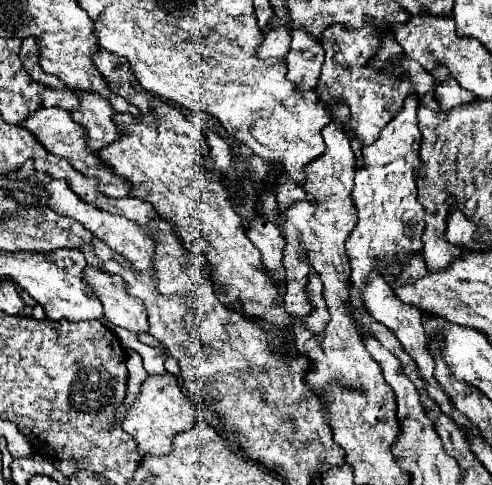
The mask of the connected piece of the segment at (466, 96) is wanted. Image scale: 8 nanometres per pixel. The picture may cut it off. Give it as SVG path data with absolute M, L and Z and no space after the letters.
M438 68L432 72L436 86L434 94L436 100L442 104L442 108L454 108L454 104L464 104L466 100L474 100L476 96L464 88L458 86L458 82L450 76L446 76L446 68Z

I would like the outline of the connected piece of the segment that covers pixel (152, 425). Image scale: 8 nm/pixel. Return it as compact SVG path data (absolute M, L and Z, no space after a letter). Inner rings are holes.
M148 376L142 384L138 400L130 406L126 420L122 422L124 432L128 432L136 444L138 450L150 456L166 456L174 450L172 442L178 432L184 432L188 428L194 428L194 424L200 420L200 414L192 400L180 390L176 376Z

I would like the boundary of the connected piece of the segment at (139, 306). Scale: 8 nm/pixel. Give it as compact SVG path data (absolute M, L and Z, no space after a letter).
M84 268L86 284L98 294L102 306L104 306L104 316L108 322L126 328L134 334L138 332L148 332L148 316L146 316L146 306L142 300L134 298L124 280L118 276L110 276L98 268Z

